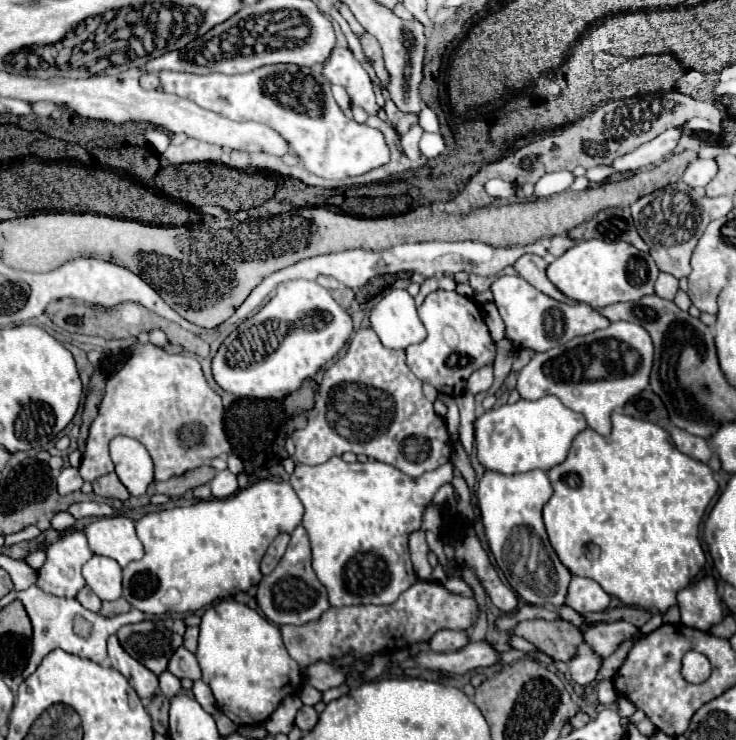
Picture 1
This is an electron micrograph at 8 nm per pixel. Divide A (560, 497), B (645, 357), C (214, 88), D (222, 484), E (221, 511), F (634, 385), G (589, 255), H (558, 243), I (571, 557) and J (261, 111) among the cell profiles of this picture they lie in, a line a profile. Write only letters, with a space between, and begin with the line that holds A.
A I
B F
C J
D
E
G
H

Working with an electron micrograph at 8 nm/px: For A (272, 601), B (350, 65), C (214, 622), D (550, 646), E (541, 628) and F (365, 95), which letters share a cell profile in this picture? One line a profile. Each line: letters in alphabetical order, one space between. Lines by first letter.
A
B F
C
D E

